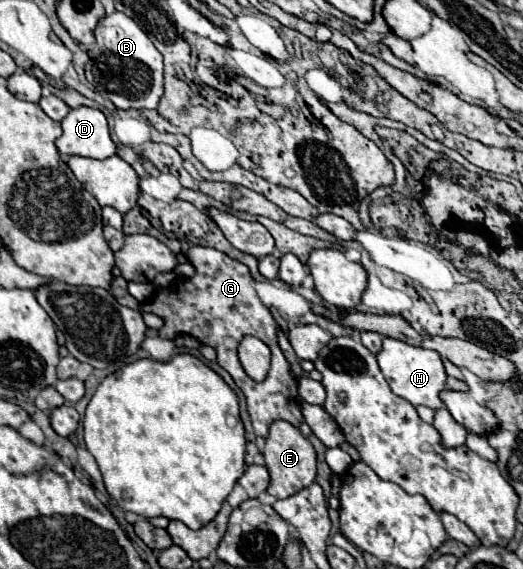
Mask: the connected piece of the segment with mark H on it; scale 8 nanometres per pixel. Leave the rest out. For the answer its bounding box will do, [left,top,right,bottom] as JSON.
[377,337,445,409]

